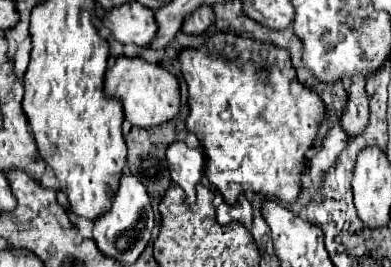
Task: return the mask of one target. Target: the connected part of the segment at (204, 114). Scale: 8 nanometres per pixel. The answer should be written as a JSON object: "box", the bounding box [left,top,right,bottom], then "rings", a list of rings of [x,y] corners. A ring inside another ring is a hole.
{"box":[179,32,325,206],"rings":[[[217,32],[215,36],[211,36],[201,48],[187,48],[179,54],[179,60],[181,60],[181,72],[187,80],[187,88],[189,88],[189,118],[187,118],[187,128],[189,132],[193,132],[203,148],[205,148],[205,156],[207,156],[207,166],[205,166],[205,176],[209,178],[209,182],[223,194],[225,202],[231,206],[237,206],[239,204],[239,194],[245,194],[245,192],[257,192],[257,194],[263,194],[267,198],[273,198],[273,200],[281,200],[285,204],[293,204],[297,202],[299,194],[301,194],[301,178],[305,174],[305,168],[307,168],[307,158],[305,154],[313,148],[313,142],[317,138],[317,130],[325,118],[325,104],[323,100],[309,88],[305,88],[299,80],[297,80],[297,72],[291,64],[291,58],[289,58],[289,52],[285,48],[277,48],[275,44],[265,44],[265,42],[259,42],[259,40],[251,40],[251,38],[241,38],[237,34],[223,34],[223,32]]]}

